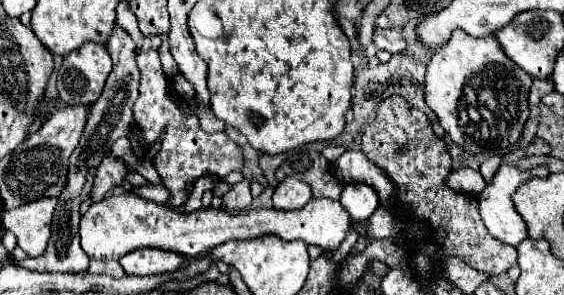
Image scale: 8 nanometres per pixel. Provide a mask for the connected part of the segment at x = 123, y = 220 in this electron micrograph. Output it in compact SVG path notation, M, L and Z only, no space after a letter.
M111 195L89 207L89 211L81 217L79 235L85 253L129 253L141 247L157 247L181 253L185 257L197 257L231 239L253 239L273 233L285 241L301 239L307 245L319 245L335 251L345 239L349 225L351 217L347 217L347 211L339 205L339 201L333 199L311 199L303 209L297 211L255 209L229 215L211 207L185 213L137 195Z

